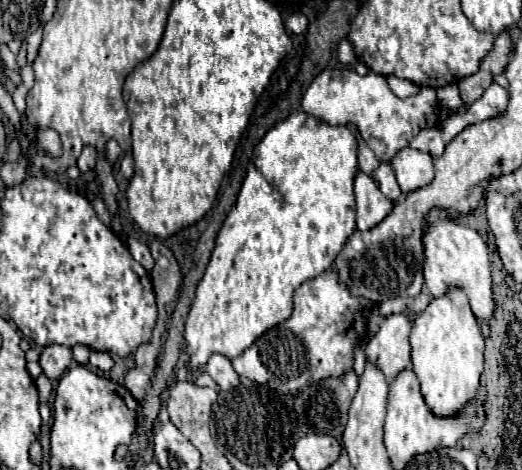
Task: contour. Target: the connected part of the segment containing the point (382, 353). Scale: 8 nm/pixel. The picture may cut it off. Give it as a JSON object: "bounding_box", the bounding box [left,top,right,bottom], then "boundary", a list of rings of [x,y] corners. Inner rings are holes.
{"bounding_box":[365,313,411,381],"boundary":[[[393,313],[383,319],[379,331],[365,345],[365,357],[387,375],[387,381],[393,381],[399,371],[411,367],[409,333],[409,317],[403,313]]]}

